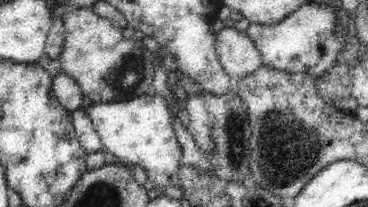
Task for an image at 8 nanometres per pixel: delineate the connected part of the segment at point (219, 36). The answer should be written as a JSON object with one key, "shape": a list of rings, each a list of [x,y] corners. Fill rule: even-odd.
{"shape":[[[225,27],[216,34],[215,44],[222,68],[230,77],[242,79],[263,65],[259,49],[246,32]]]}

